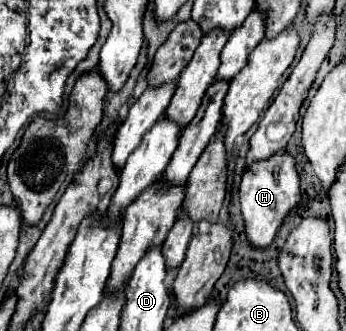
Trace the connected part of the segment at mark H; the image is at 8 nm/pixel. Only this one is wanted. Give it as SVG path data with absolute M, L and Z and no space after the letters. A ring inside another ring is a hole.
M272 155L266 161L250 165L250 169L242 175L240 185L240 205L242 205L242 219L244 219L244 233L250 245L256 249L264 249L272 245L276 233L286 217L286 213L300 201L300 177L294 167L294 159L290 155Z

